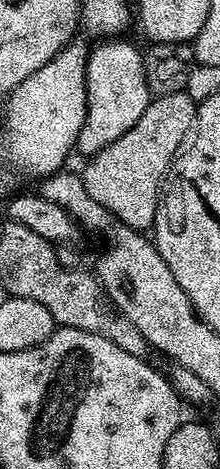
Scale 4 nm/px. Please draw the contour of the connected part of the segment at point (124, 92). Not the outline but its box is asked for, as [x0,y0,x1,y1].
[75,44,153,158]

